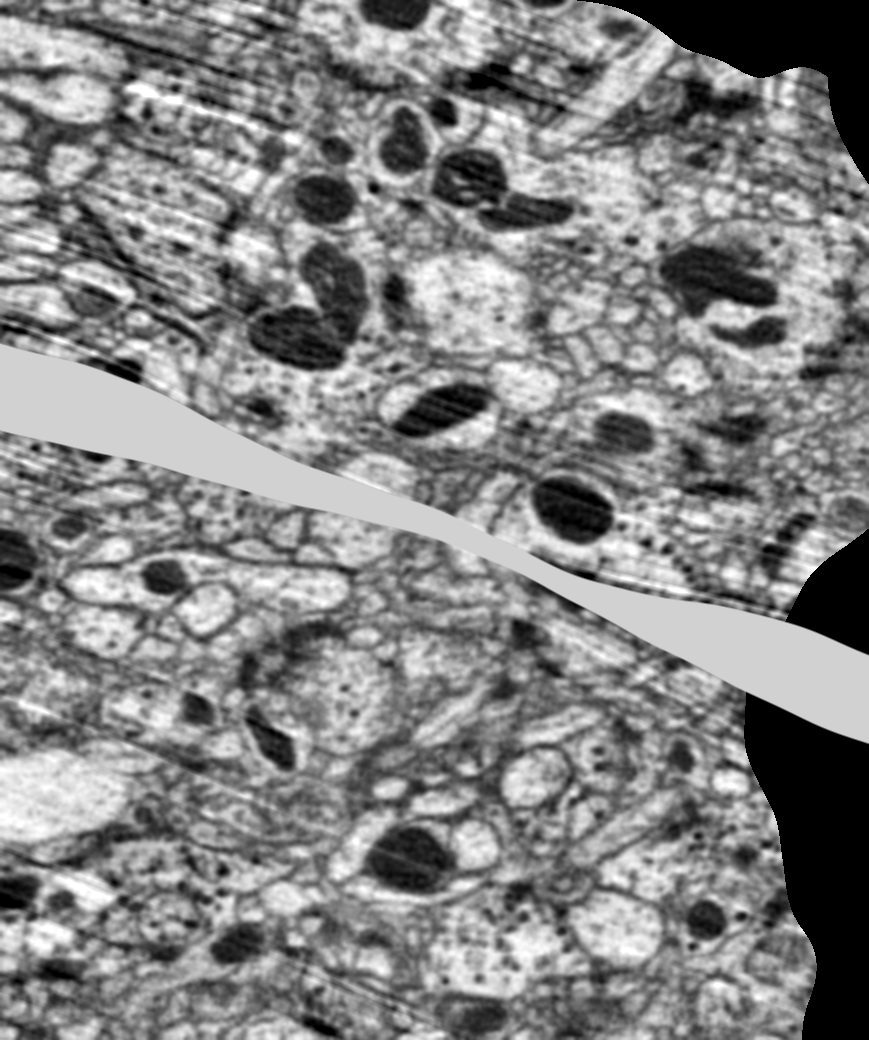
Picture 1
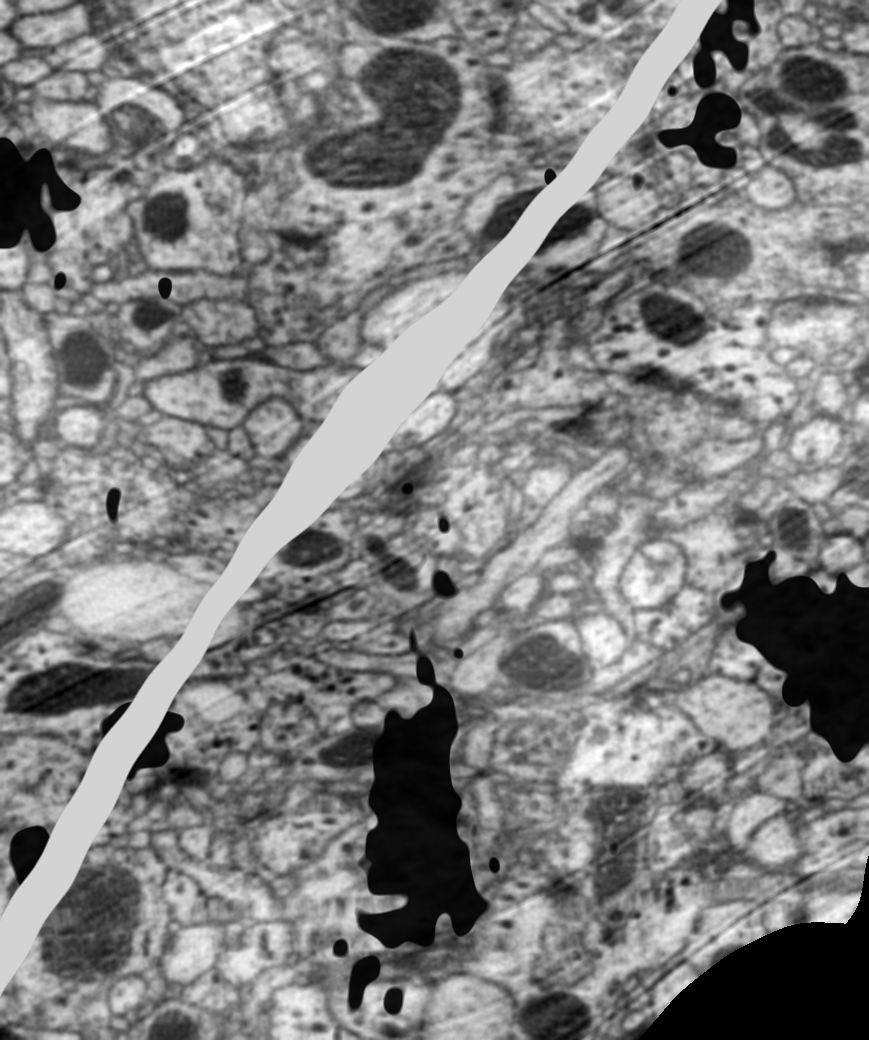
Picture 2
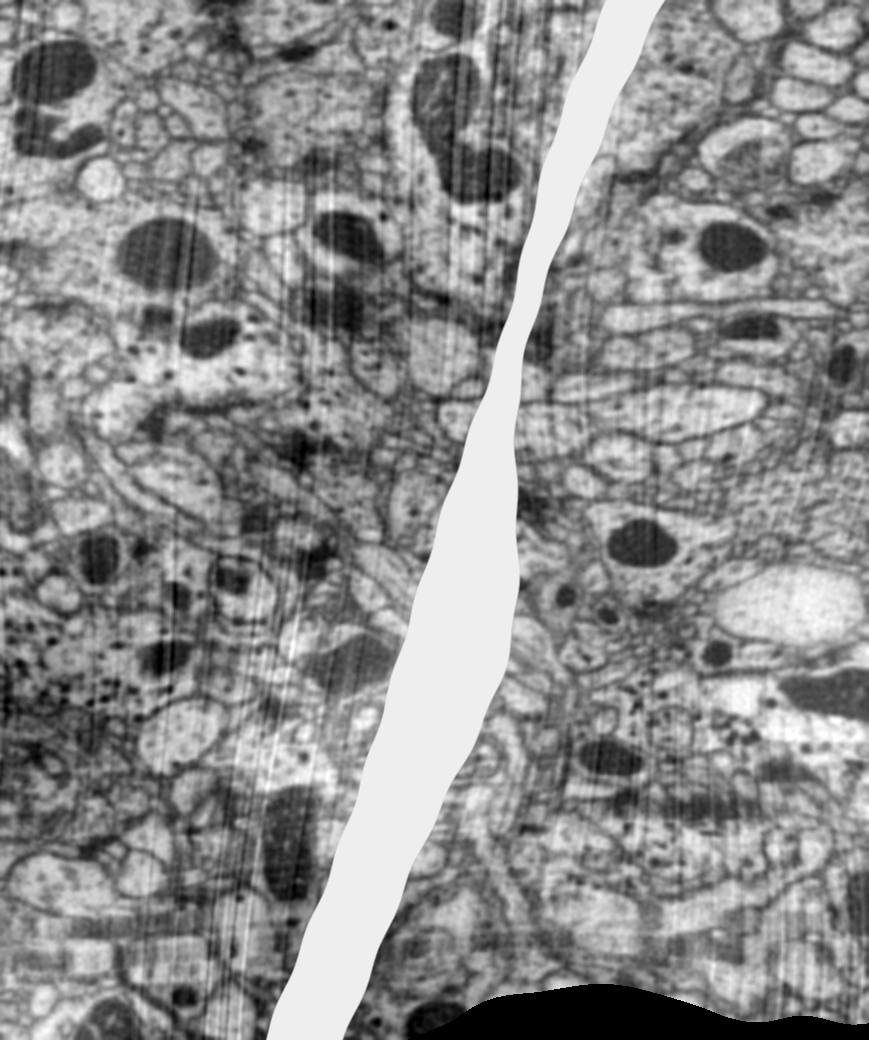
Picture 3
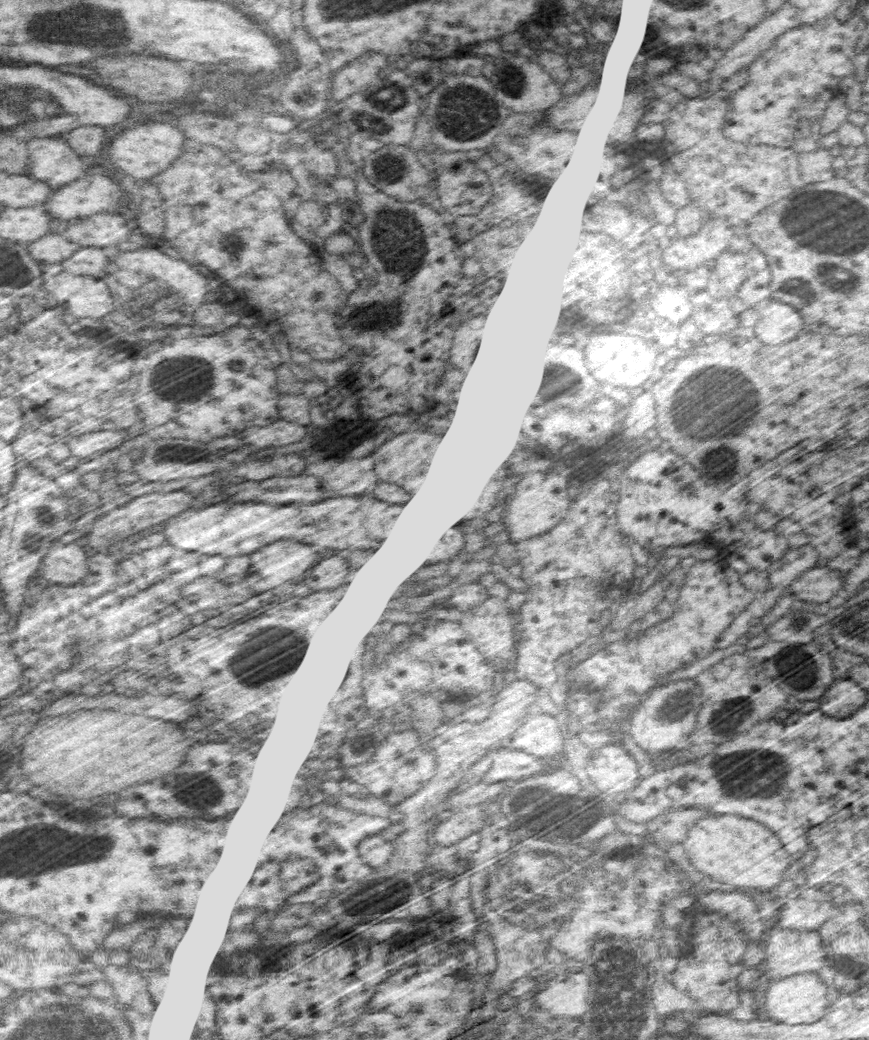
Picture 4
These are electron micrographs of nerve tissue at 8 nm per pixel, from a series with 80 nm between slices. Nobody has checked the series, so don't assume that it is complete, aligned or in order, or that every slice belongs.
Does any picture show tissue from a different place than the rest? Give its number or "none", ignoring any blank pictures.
none

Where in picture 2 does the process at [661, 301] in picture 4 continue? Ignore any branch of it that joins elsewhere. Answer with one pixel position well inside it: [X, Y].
[679, 167]

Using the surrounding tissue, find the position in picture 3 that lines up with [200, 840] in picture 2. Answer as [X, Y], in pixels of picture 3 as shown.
[770, 844]

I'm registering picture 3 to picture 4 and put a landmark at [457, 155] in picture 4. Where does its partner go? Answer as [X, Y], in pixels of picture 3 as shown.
[382, 9]

